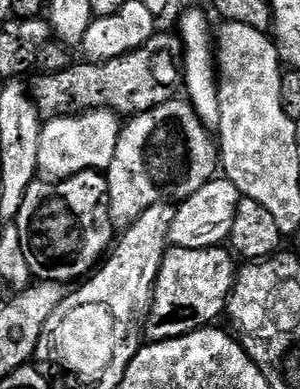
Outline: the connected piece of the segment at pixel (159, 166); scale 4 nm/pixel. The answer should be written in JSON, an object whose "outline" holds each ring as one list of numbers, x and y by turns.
{"outline":[[177,97,150,109,141,115,133,115,123,124,114,159,106,170,108,200,112,206,112,222,116,225,133,223,150,205,164,201,189,199,202,185,217,178,220,152,213,132,205,127,198,113,187,98]]}

